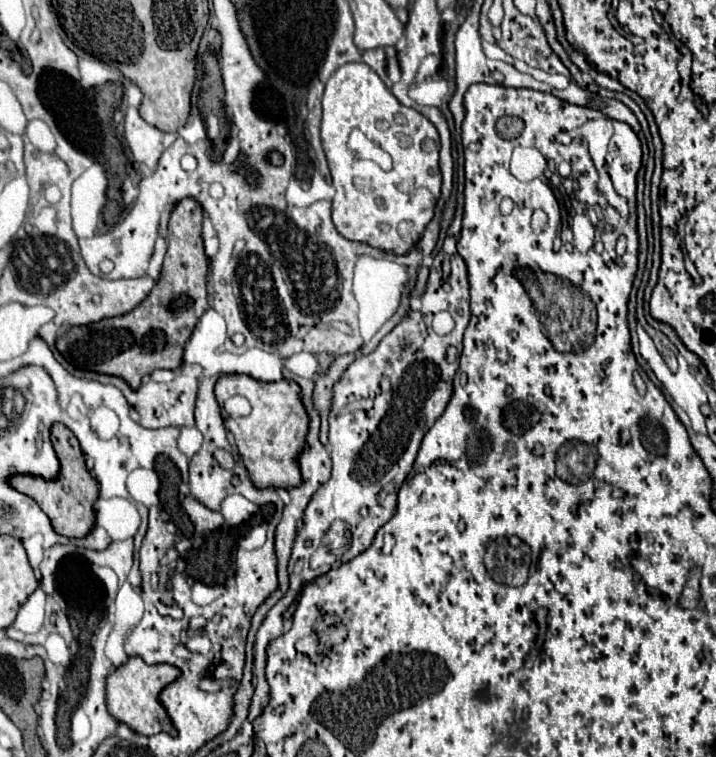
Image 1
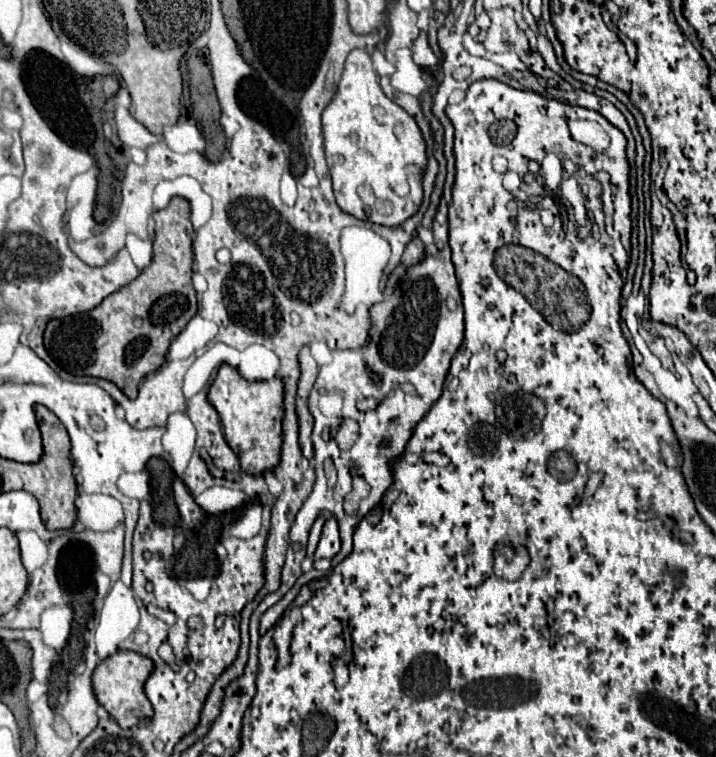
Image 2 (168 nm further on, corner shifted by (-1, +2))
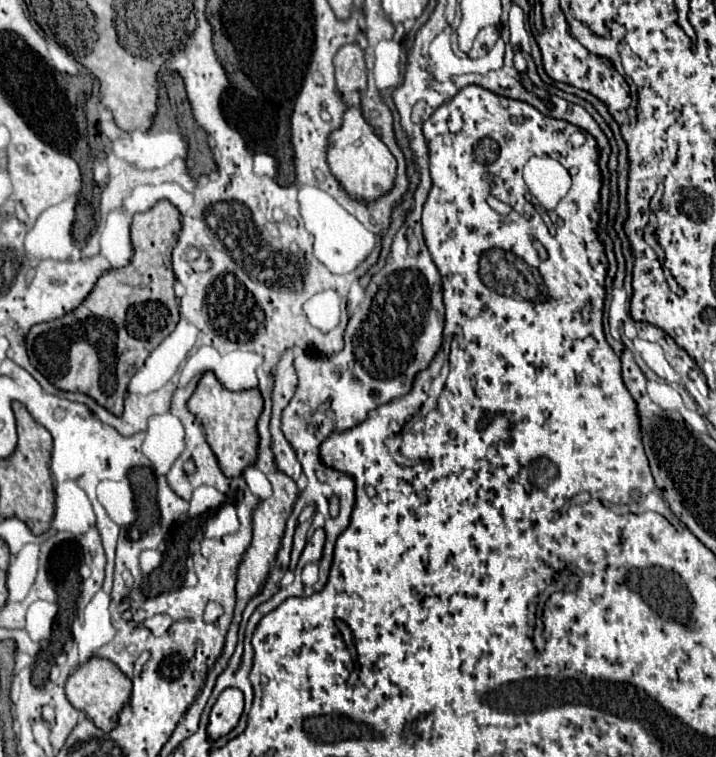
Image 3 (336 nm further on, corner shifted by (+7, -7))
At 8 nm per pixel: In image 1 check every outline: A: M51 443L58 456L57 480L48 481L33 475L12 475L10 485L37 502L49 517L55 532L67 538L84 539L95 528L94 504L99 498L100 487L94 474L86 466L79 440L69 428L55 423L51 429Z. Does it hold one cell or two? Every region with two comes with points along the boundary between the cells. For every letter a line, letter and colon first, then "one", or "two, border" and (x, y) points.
A: one

